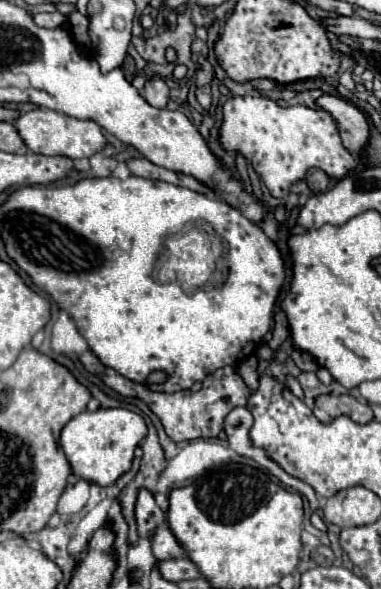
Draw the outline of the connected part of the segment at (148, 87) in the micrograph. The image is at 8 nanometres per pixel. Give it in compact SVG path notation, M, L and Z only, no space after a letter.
M154 76L154 78L146 80L146 84L144 84L144 98L146 98L148 104L152 104L154 108L164 108L166 102L168 102L168 96L170 96L170 90L168 90L164 78Z

